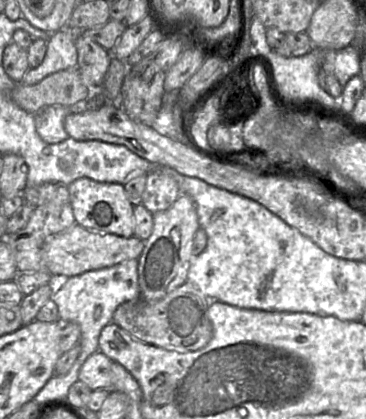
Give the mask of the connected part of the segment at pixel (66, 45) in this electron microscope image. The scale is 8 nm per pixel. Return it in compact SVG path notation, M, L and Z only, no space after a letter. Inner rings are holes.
M68 24L64 29L50 33L43 62L38 67L29 68L21 83L36 84L55 72L77 68L78 51L75 45L77 35L71 31Z

